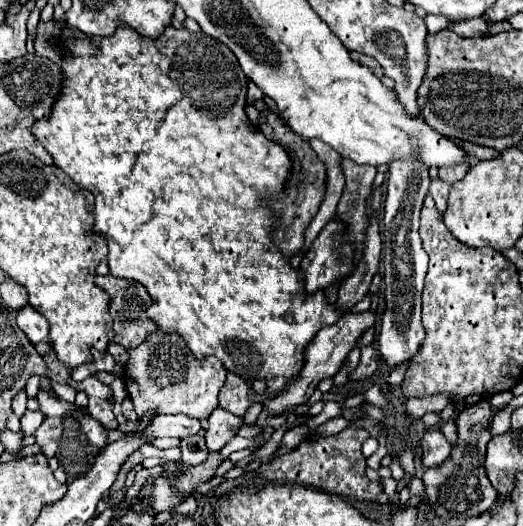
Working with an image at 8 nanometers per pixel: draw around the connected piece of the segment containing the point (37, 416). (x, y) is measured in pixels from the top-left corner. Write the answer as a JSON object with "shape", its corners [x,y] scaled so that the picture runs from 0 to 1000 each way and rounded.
{"shape":[[[50,781],[50,785],[46,785],[46,793],[38,797],[42,804],[50,804],[50,827],[65,827],[65,819],[76,812],[80,797],[84,797],[84,789],[80,789],[76,781],[69,781],[69,785]]]}

